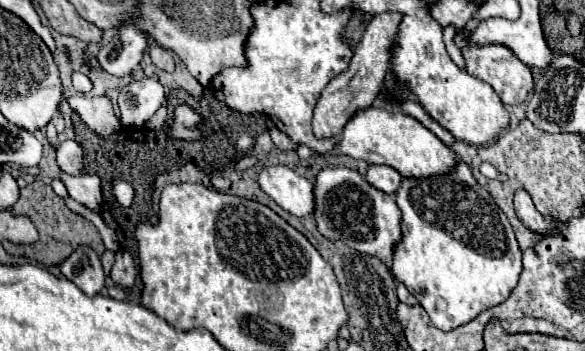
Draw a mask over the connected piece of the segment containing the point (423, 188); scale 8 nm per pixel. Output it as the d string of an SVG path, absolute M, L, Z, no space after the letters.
M458 159L454 169L444 175L428 179L402 179L400 189L394 195L402 213L402 239L394 245L390 271L396 281L404 283L406 289L420 299L420 305L430 315L434 327L452 331L462 323L472 321L484 309L502 303L510 295L522 271L522 251L508 217L492 201L492 195L474 179L466 161Z

